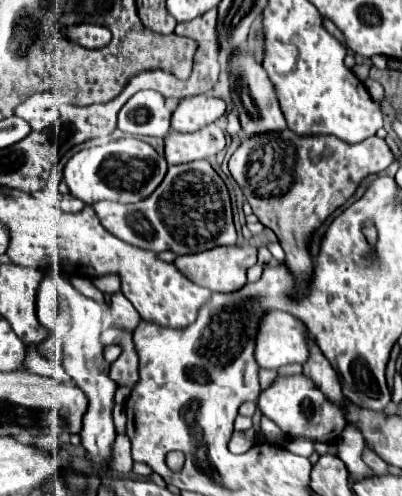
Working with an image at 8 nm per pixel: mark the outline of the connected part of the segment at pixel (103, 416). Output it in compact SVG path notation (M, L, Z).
M52 272L48 278L44 278L38 288L36 316L50 334L56 334L60 338L62 368L90 400L80 436L82 436L82 446L88 452L88 460L92 462L94 468L100 470L106 468L104 460L108 460L112 452L112 442L116 438L116 430L112 422L112 406L114 406L114 392L118 388L118 384L108 376L110 364L104 360L104 344L100 340L100 334L104 332L102 314L104 314L104 306L76 292L74 286L58 272Z

